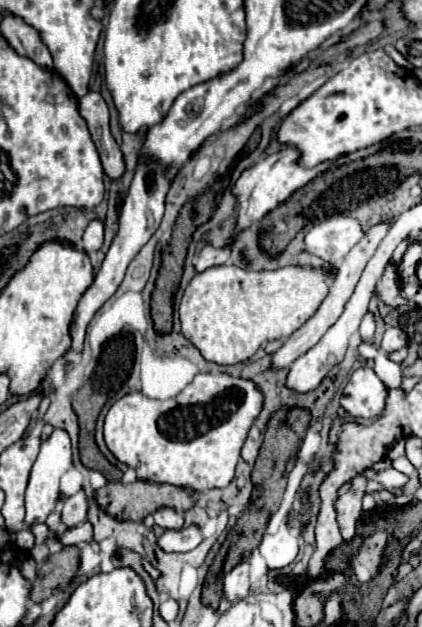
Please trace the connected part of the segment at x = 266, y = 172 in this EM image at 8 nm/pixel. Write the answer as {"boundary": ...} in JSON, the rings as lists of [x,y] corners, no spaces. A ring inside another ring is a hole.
{"boundary":[[[287,147],[275,155],[269,155],[265,157],[261,163],[253,165],[251,169],[247,169],[239,181],[235,183],[233,187],[233,195],[237,197],[237,203],[239,203],[239,223],[237,227],[239,229],[245,229],[249,227],[253,221],[265,217],[269,211],[273,211],[279,203],[283,203],[291,193],[295,193],[299,187],[305,187],[311,179],[315,179],[317,175],[325,173],[337,159],[329,159],[327,163],[319,163],[311,169],[303,167],[299,163],[299,151],[295,147]]]}

